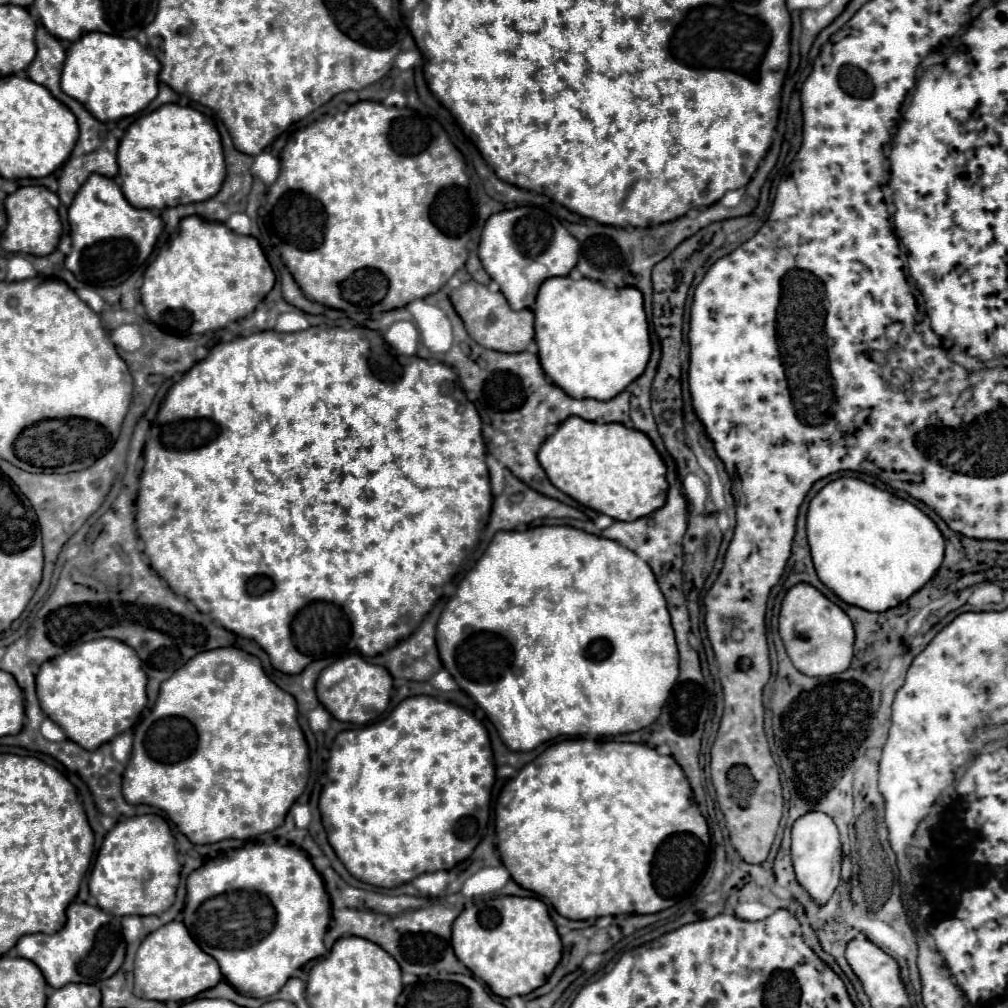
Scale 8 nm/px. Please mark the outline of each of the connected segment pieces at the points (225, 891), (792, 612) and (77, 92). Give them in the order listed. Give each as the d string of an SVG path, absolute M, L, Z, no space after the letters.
M247 841L244 847L230 849L222 857L210 859L200 869L192 871L188 875L188 879L186 879L186 889L188 889L188 897L186 897L186 907L182 911L182 919L184 919L190 935L202 947L202 951L206 951L208 955L212 955L218 961L222 975L242 995L248 995L248 997L270 997L270 995L278 993L284 987L284 983L292 977L292 973L296 969L300 969L304 963L308 963L308 961L312 961L316 957L320 957L321 959L329 952L324 944L324 938L333 917L331 897L326 892L326 889L324 889L324 881L318 875L318 871L314 869L314 865L310 863L308 855L302 849L297 849L292 844L280 845L277 842L273 842L272 845L264 845L264 843Z
M798 583L786 593L780 611L780 637L794 667L804 675L826 677L850 667L854 655L852 621L836 603L808 583Z
M86 33L66 55L62 91L80 101L98 121L118 121L142 111L158 95L160 63L152 51L136 39L106 33Z

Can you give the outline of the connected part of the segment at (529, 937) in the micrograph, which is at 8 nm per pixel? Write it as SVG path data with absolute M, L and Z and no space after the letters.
M492 897L478 899L468 909L464 909L452 925L452 947L456 957L472 971L474 977L484 981L490 991L498 997L526 995L546 983L550 973L560 961L562 943L554 921L548 915L548 907L538 897Z

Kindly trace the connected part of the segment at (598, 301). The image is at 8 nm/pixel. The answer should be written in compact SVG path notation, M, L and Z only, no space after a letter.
M552 277L546 279L540 287L534 315L536 315L538 357L542 369L558 387L562 387L574 399L590 397L598 401L608 401L644 373L652 347L650 347L650 331L642 303L642 293L636 287L602 285L586 277L578 281L570 277Z

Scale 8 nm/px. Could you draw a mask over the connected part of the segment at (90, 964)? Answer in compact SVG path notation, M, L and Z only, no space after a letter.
M72 903L68 907L68 921L58 933L24 935L16 943L16 953L34 961L44 973L48 985L54 989L68 983L100 983L112 977L124 961L124 951L126 943L122 937L120 919L88 903Z

